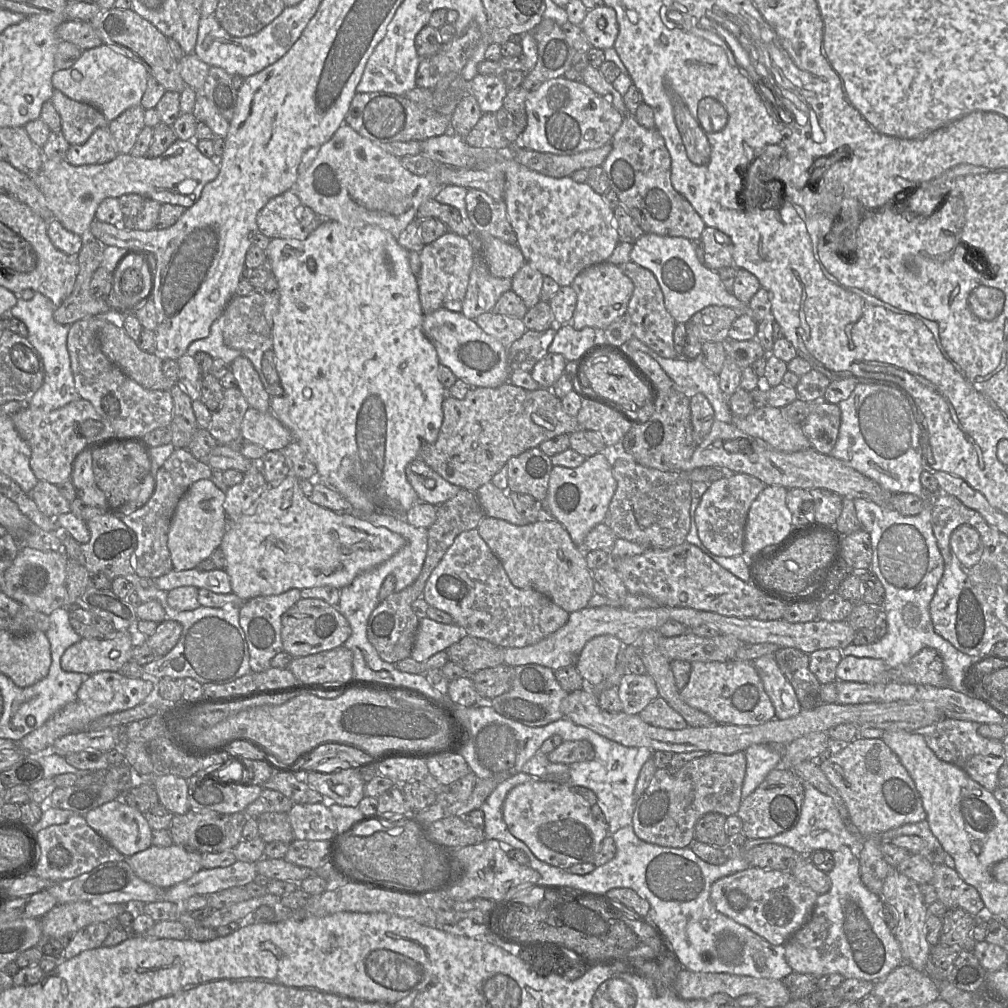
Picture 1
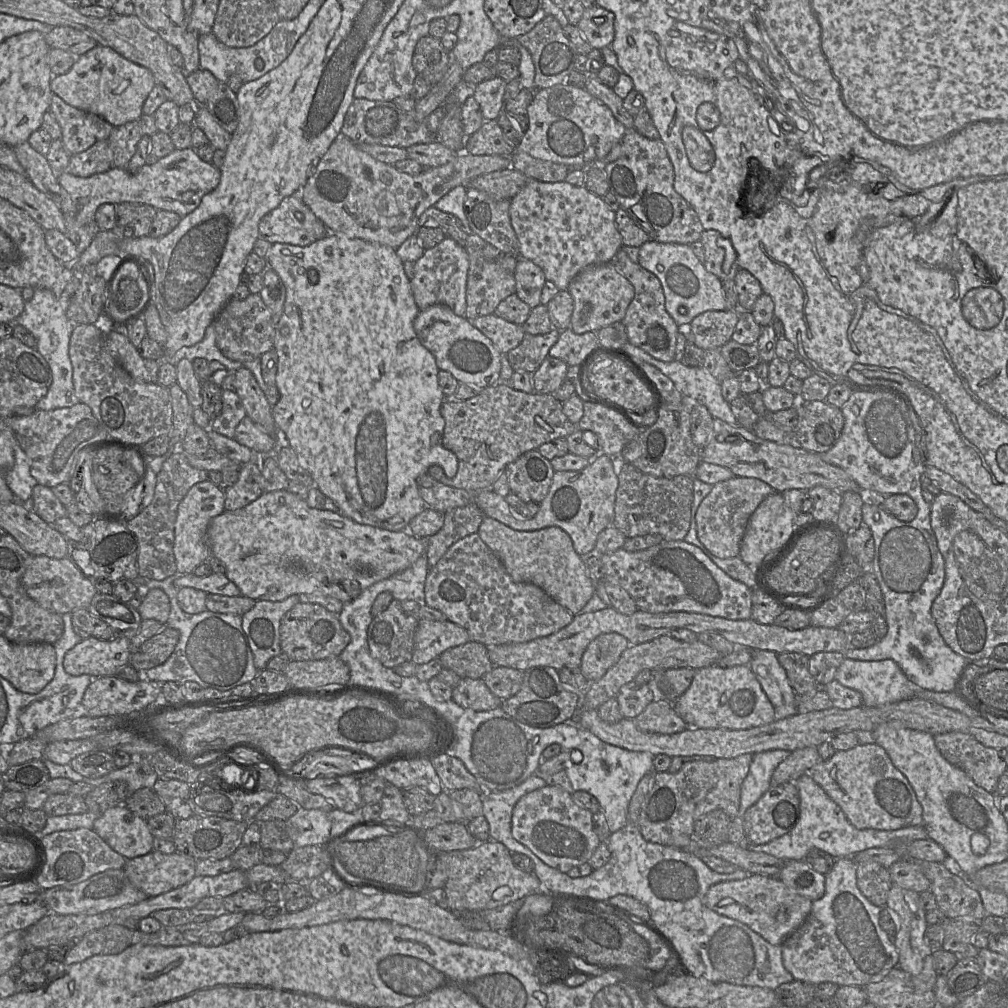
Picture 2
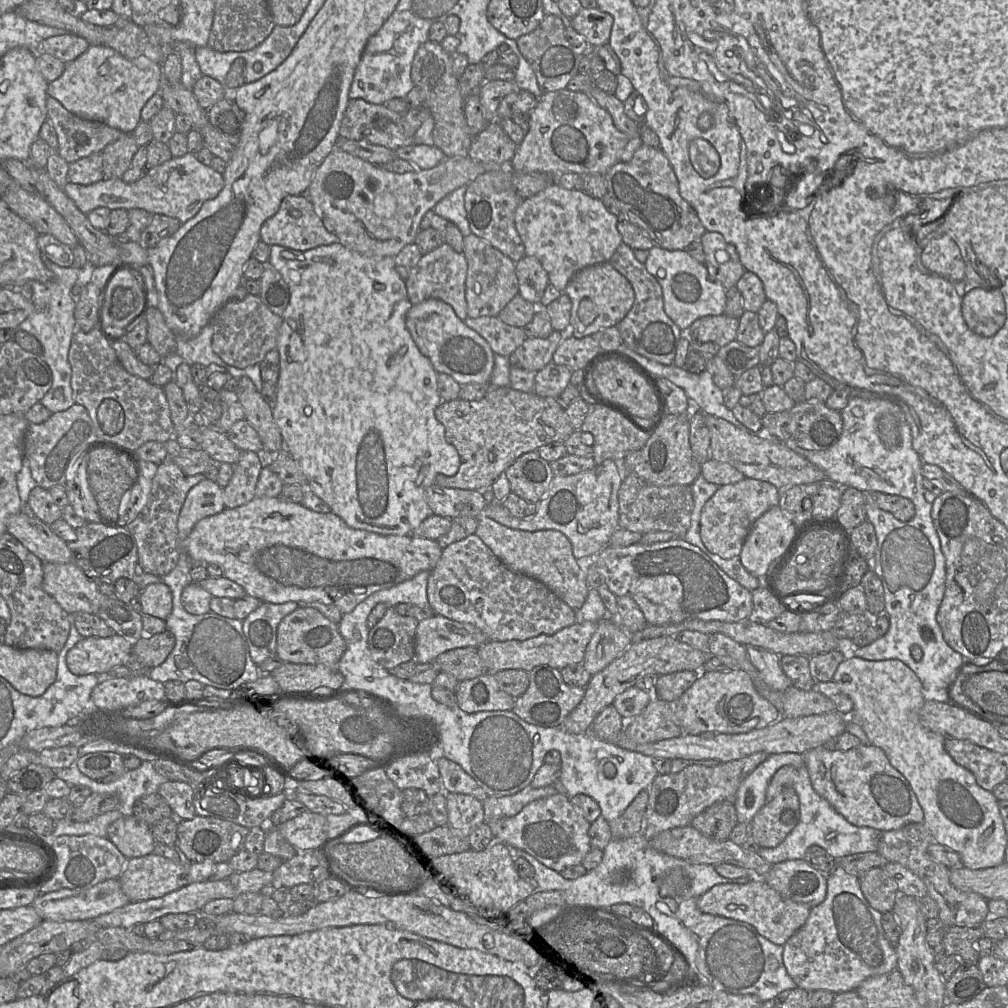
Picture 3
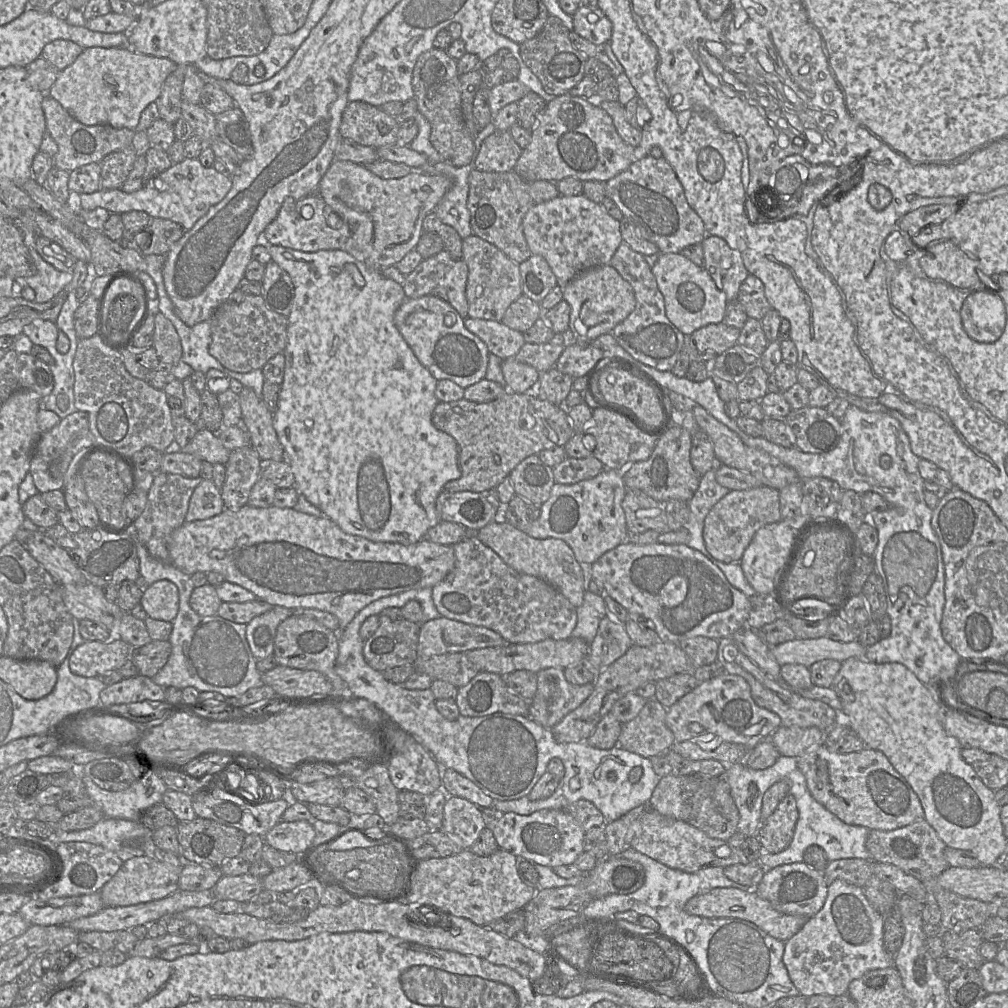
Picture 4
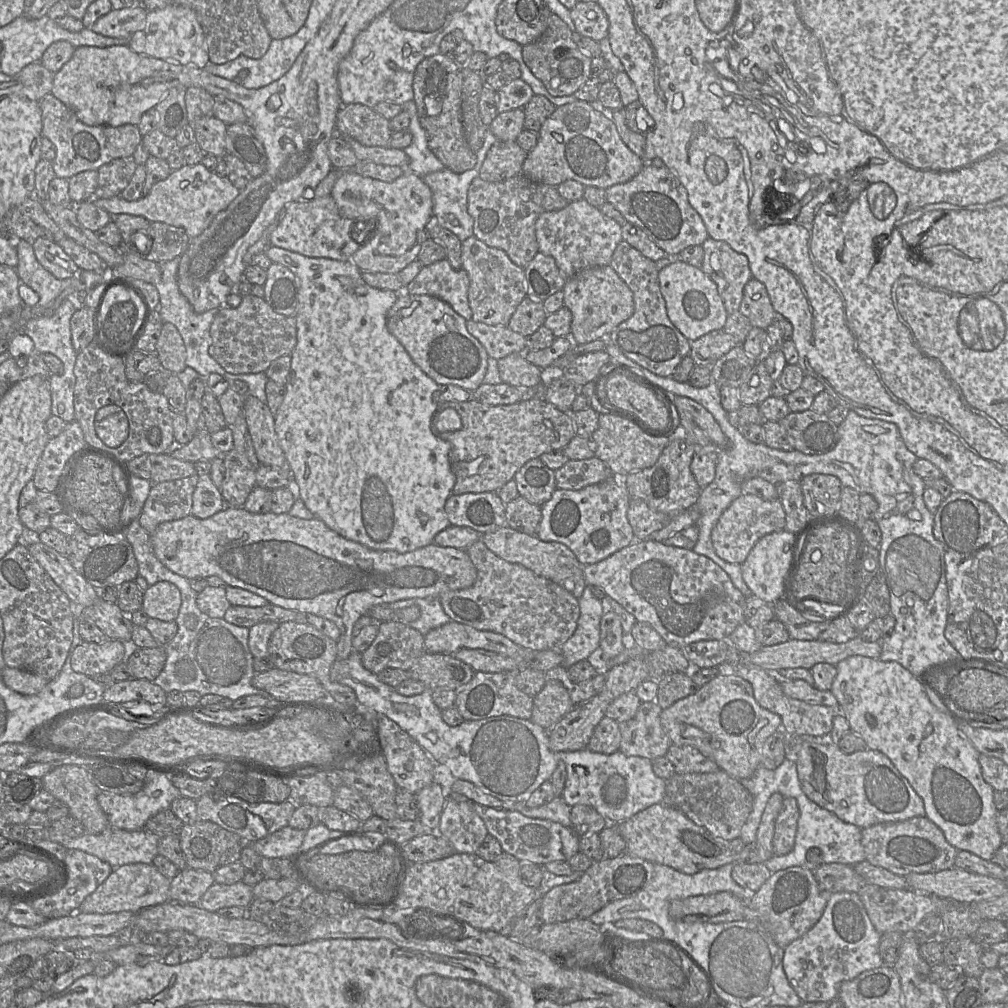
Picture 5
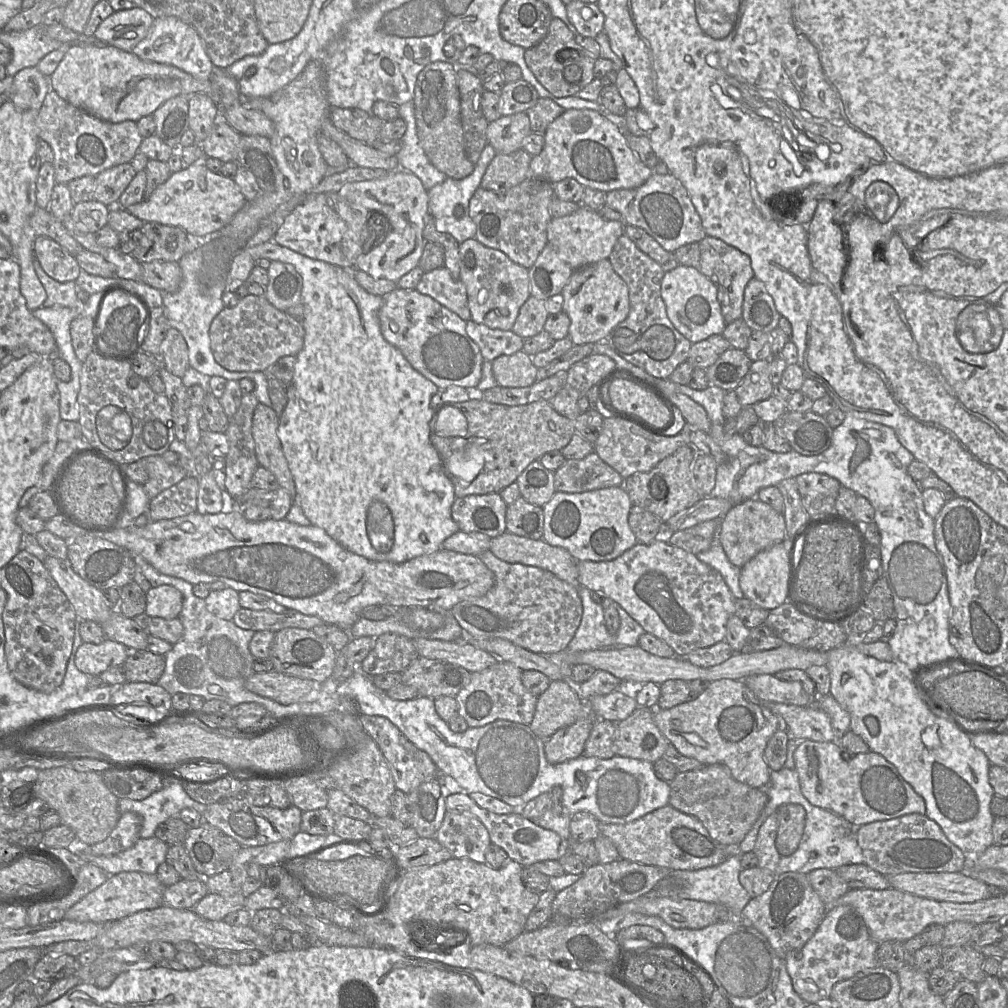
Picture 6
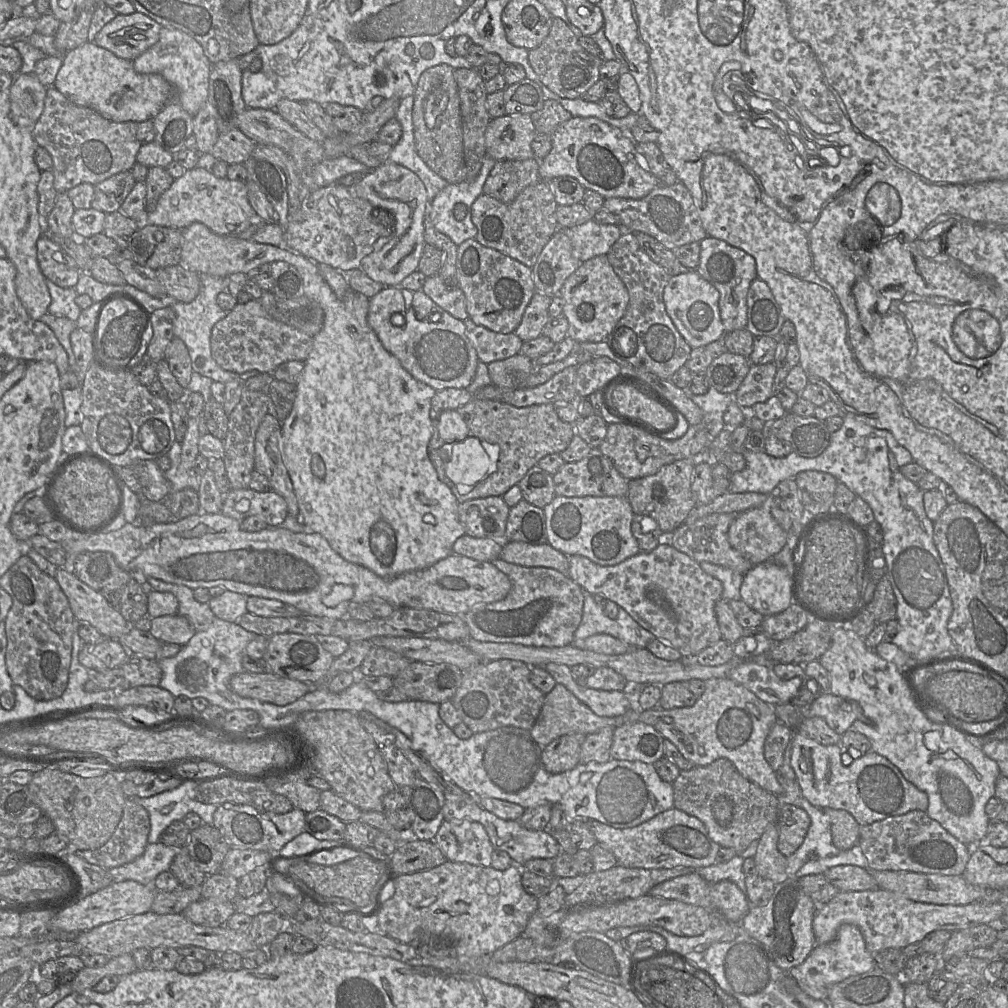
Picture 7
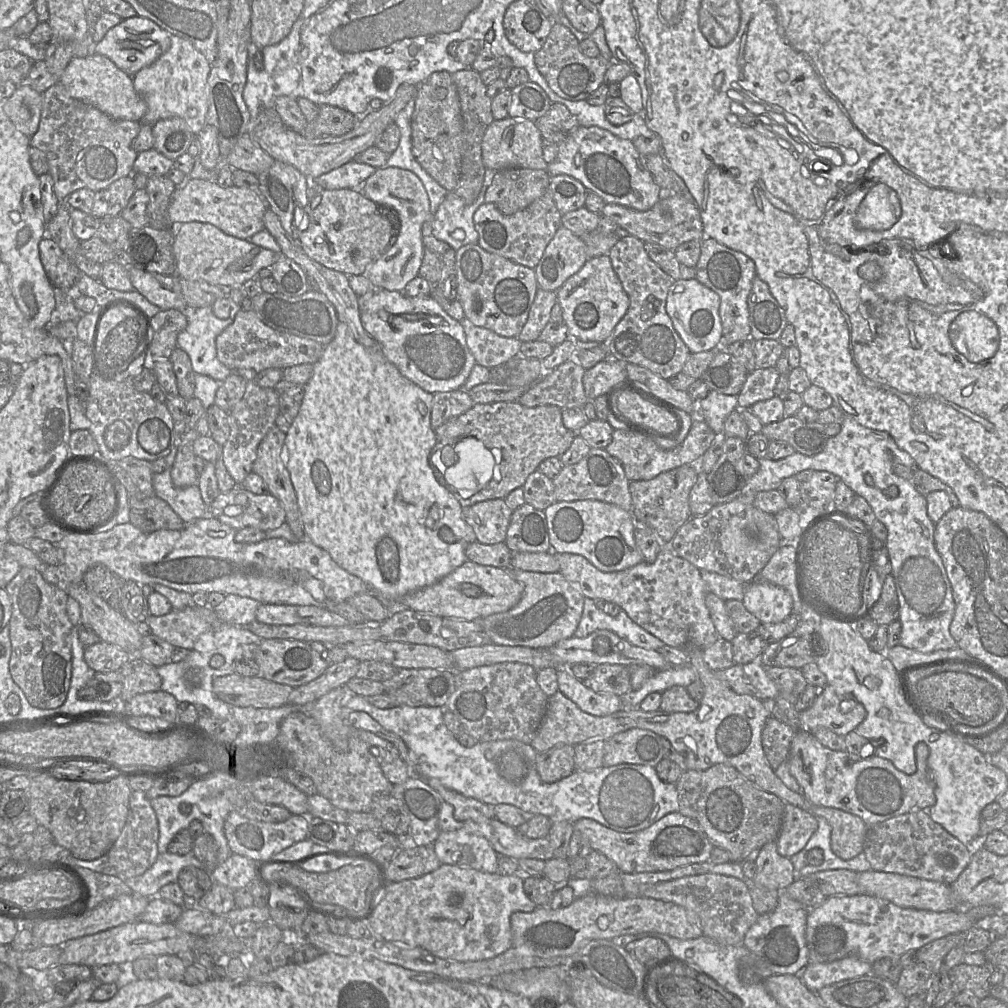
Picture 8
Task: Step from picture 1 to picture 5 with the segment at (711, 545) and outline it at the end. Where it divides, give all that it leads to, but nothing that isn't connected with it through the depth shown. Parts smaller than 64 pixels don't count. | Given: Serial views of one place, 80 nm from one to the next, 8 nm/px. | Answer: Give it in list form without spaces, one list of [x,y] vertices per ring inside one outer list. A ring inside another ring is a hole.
[[[742,494],[722,513],[711,532],[716,554],[726,562],[740,564],[763,536],[786,528],[786,514],[781,500],[764,500],[751,494]]]

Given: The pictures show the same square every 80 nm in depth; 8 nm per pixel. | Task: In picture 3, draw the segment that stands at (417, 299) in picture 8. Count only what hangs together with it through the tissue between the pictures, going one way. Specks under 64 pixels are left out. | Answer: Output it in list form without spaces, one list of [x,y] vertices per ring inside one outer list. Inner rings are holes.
[[[430,298],[412,305],[406,315],[406,327],[419,351],[431,361],[438,373],[449,374],[460,385],[490,382],[494,366],[494,352],[488,342],[469,328],[449,304],[439,299]]]

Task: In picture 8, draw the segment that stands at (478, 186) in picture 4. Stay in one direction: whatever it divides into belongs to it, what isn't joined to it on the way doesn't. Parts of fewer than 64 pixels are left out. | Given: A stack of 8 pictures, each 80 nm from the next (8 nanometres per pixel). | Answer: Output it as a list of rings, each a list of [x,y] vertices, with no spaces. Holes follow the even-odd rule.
[[[550,191],[511,215],[504,215],[494,204],[484,202],[473,216],[474,227],[478,232],[477,244],[490,253],[535,269],[547,245],[561,226],[561,216]]]

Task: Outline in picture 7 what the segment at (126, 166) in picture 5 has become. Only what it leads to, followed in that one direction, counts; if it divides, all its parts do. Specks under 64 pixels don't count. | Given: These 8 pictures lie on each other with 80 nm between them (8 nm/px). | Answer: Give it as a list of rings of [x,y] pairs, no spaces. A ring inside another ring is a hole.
[[[124,171],[95,185],[91,207],[105,214],[119,211],[136,181],[131,171]]]

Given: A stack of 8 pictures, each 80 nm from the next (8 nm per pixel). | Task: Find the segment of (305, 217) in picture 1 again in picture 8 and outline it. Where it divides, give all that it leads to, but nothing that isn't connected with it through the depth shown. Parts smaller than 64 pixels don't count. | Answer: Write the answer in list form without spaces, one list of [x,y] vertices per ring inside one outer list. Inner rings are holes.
[[[351,188],[310,190],[305,212],[309,216],[309,225],[297,235],[297,243],[312,260],[347,276],[364,275],[367,268],[395,243],[401,227],[399,215],[394,210],[374,203],[360,190]]]

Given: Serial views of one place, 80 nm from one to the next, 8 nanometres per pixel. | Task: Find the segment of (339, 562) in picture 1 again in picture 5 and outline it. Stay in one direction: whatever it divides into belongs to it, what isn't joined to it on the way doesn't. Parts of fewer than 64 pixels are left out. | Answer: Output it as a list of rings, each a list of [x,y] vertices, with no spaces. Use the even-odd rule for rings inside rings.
[[[226,506],[206,519],[188,515],[161,523],[150,535],[156,557],[172,572],[189,580],[218,576],[226,586],[239,587],[265,598],[276,606],[313,613],[334,622],[340,631],[337,658],[344,660],[352,652],[352,629],[356,621],[376,605],[410,598],[440,597],[442,594],[471,587],[477,570],[466,551],[431,543],[416,550],[399,553],[373,550],[349,540],[330,529],[322,520],[302,519],[289,513],[251,513],[244,507]]]

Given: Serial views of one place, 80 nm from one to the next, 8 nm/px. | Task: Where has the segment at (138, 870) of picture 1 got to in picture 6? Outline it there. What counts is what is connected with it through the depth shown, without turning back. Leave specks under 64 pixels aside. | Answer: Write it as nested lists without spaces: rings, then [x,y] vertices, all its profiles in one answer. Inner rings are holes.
[[[137,871],[120,872],[108,876],[102,885],[74,904],[66,912],[64,919],[77,922],[94,922],[98,924],[121,920],[134,913],[160,907],[163,903],[165,888],[156,874],[147,874]]]

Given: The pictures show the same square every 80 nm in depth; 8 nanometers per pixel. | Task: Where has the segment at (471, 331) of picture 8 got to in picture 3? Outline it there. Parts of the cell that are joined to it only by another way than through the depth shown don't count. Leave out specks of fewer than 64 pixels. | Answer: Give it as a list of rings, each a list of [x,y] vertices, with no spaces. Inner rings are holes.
[[[498,316],[467,317],[464,323],[483,337],[494,354],[509,357],[526,339],[523,328],[502,322]]]

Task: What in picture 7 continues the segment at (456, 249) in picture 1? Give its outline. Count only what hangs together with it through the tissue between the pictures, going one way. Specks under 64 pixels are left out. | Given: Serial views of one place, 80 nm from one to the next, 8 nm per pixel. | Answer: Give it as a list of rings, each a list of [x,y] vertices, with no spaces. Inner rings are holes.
[[[440,274],[427,277],[422,291],[455,318],[465,321],[469,317],[463,291],[459,287],[447,286]]]

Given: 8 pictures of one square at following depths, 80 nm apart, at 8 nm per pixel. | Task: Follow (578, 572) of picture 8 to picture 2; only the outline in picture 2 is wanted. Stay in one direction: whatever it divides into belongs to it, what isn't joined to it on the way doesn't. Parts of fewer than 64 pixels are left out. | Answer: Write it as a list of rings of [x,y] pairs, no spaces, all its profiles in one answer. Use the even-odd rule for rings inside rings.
[[[663,540],[636,552],[622,548],[601,557],[604,577],[627,591],[638,610],[649,613],[694,612],[730,620],[751,618],[754,589],[731,578],[701,549],[684,540]]]

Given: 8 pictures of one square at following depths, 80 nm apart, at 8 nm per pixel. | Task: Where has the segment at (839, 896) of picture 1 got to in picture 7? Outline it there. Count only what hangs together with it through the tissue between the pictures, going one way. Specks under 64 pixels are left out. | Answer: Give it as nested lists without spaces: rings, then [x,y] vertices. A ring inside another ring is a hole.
[[[843,924],[833,941],[827,944],[815,945],[807,958],[787,973],[810,997],[827,1001],[829,990],[834,984],[848,977],[868,972],[874,967],[874,956],[867,950],[859,928],[852,924]]]

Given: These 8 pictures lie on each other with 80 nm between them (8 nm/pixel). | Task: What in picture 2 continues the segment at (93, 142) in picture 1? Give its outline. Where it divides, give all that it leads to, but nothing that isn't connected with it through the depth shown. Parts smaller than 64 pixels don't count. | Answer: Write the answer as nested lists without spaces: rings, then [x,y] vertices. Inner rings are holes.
[[[108,139],[96,142],[87,150],[70,157],[67,172],[78,177],[90,177],[113,167],[113,153]]]

